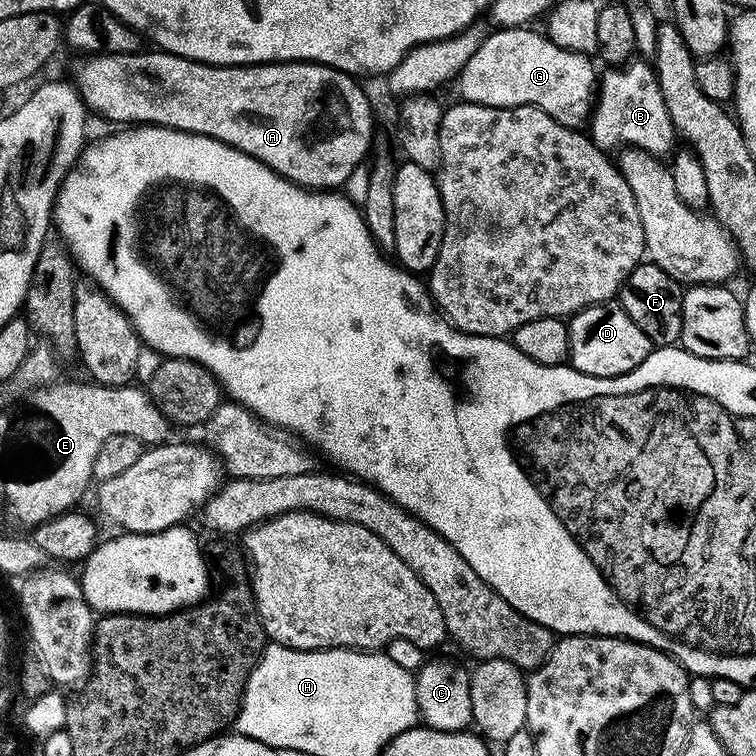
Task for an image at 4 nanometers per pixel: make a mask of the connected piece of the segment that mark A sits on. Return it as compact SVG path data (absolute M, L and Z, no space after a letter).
M141 50L130 54L118 54L117 52L101 52L80 58L72 68L71 83L80 91L85 105L93 113L105 116L108 120L117 120L120 126L139 126L141 124L157 124L163 128L177 128L183 132L193 132L214 138L218 142L228 144L240 152L253 156L258 162L262 162L270 170L277 172L282 178L286 178L291 184L309 190L336 190L344 186L354 173L356 167L365 163L369 155L368 147L372 144L372 108L368 105L368 96L355 84L353 77L347 72L339 72L337 68L331 68L325 64L310 64L307 62L277 62L274 64L245 64L243 66L221 66L218 64L199 64L196 60L187 60L181 56L175 56L169 52L159 50Z

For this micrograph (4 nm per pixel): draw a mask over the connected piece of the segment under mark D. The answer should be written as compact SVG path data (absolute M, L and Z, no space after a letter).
M619 303L592 304L567 321L568 360L571 367L587 376L625 376L654 350L654 345L626 314Z

